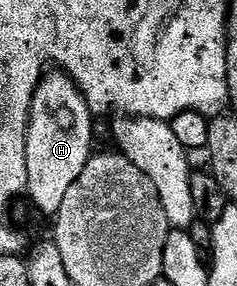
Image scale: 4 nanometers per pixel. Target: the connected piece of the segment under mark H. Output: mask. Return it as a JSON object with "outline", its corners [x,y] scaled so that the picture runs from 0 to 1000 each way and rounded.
{"outline":[[[211,248],[165,283],[135,374],[127,430],[110,444],[110,552],[118,556],[118,640],[110,675],[177,745],[236,752],[270,682],[287,682],[304,640],[338,626],[338,598],[401,531],[401,399],[363,371],[346,322],[287,255]]]}

